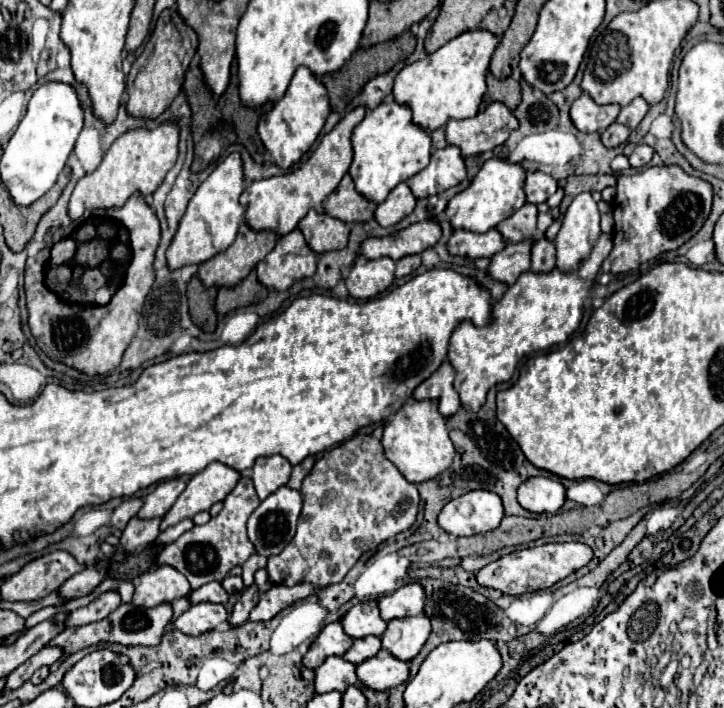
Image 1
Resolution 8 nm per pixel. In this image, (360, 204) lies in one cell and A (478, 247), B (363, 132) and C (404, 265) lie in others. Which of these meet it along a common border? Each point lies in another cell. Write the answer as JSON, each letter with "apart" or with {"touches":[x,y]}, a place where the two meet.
{"A":"apart","B":{"touches":[359,191]},"C":"apart"}

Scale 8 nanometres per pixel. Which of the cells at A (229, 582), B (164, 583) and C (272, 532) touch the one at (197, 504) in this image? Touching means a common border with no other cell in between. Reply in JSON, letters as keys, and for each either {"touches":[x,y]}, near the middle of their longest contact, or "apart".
{"A":"apart","B":"apart","C":"apart"}

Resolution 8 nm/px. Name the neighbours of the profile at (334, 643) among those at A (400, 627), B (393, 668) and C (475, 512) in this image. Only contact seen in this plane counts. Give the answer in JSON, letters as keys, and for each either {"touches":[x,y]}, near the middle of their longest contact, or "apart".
{"A":"apart","B":"apart","C":"apart"}

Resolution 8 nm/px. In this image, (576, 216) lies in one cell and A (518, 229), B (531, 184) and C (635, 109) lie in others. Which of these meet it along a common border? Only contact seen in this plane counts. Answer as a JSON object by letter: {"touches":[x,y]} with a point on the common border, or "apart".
{"A":"apart","B":"apart","C":"apart"}

